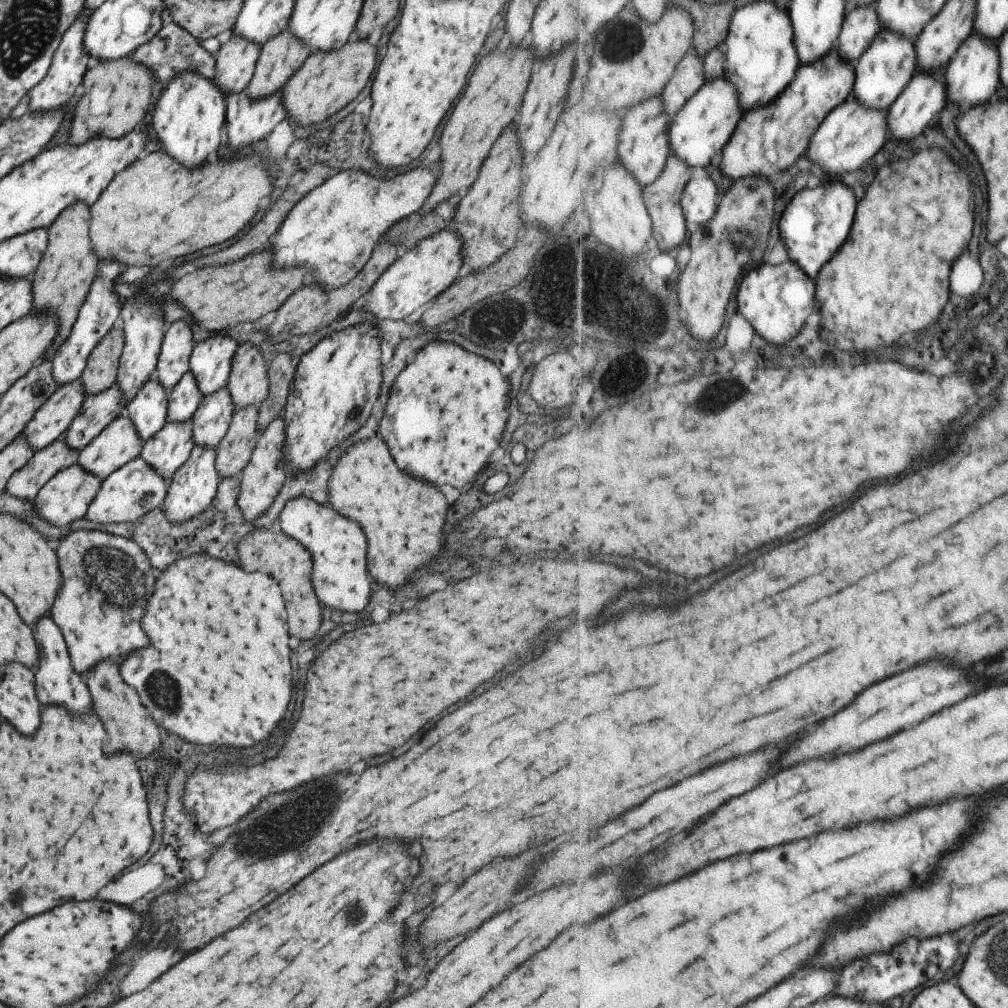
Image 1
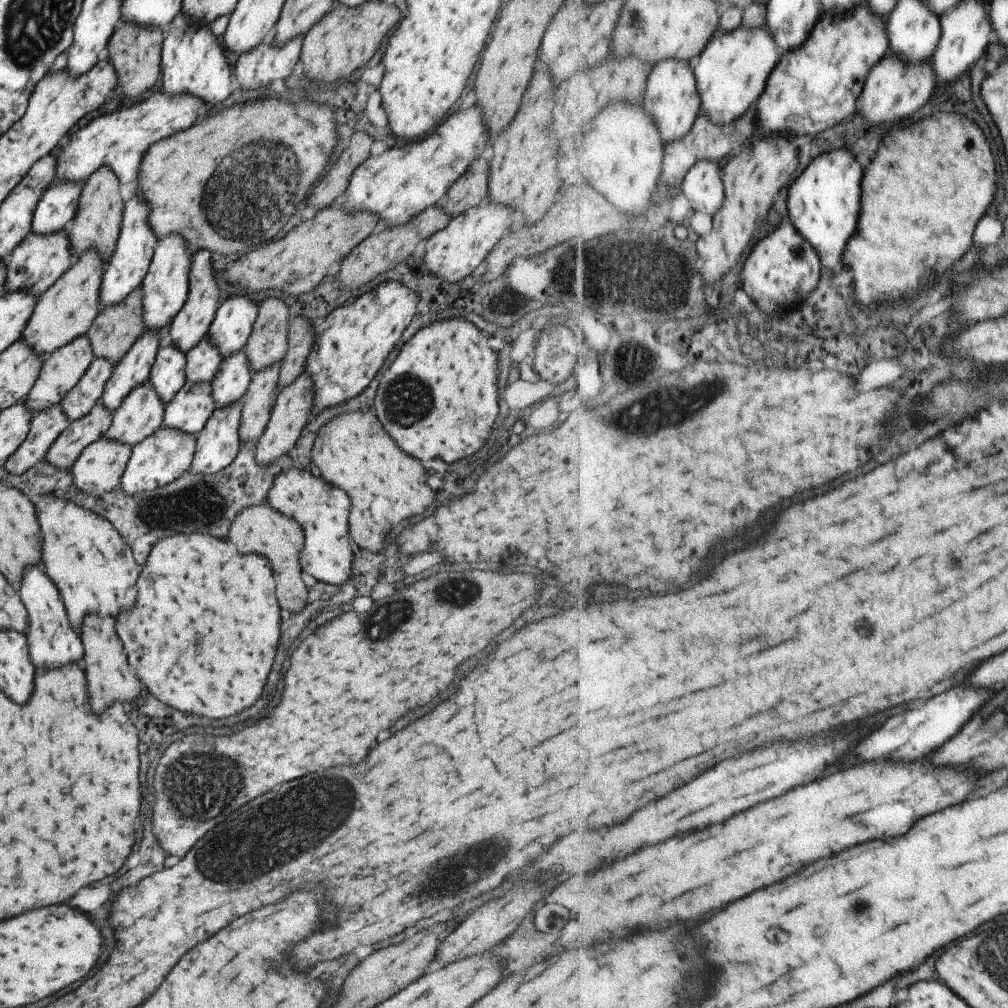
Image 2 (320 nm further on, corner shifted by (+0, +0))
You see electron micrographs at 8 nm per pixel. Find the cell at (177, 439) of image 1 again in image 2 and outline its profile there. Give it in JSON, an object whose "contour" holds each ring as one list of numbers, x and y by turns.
{"contour":[[186,380,173,398,165,404,161,427,179,429,196,436,215,408,210,381,192,383]]}

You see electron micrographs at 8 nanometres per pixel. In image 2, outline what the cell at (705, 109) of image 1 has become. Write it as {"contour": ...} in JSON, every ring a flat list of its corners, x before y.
{"contour":[[741,25,732,31,717,32,700,54,698,65,694,68,703,113,717,124,731,124,741,118,760,100,771,73,784,53,767,25,757,28]]}

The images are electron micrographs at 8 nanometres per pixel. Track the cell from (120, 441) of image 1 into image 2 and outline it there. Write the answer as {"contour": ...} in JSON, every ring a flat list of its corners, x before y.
{"contour":[[147,382,136,386,112,412,111,424,107,427,103,437,131,446,137,444,141,439,147,438,162,426,164,406,165,404,161,402,155,389,152,389,152,386]]}

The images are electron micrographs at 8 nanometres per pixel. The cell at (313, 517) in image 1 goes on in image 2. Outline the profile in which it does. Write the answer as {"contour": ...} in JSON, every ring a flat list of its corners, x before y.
{"contour":[[287,469,274,476,266,502,301,525,304,543,298,562,303,572,325,584,341,584,350,578,353,556,347,544,349,498,339,488,327,486,327,482,313,476,308,469]]}

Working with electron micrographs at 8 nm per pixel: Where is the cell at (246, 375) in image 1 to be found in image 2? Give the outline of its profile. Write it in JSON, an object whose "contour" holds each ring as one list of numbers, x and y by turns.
{"contour":[[266,297,258,303,256,319,243,348,251,374,275,361,281,362,287,348,288,318,287,306,280,299]]}

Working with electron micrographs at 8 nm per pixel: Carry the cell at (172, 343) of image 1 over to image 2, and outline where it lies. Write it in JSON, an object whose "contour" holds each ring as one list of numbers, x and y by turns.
{"contour":[[201,249,193,253,191,258,188,272,188,291,185,302,168,324,171,345,175,345,184,354,190,348,193,348,195,343,199,342,201,338,207,336,208,328,213,320,215,311,221,304,219,289,217,289,217,283,215,283,215,278,218,277,218,273,216,272,216,275,213,275,215,271,211,267,211,253,208,250]]}

